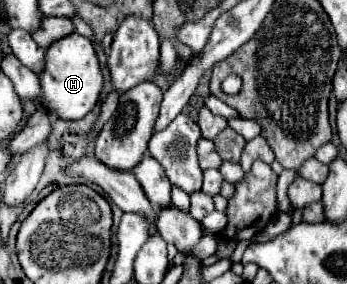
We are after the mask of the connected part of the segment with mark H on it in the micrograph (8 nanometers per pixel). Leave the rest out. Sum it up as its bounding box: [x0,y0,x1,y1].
[39,33,105,119]

